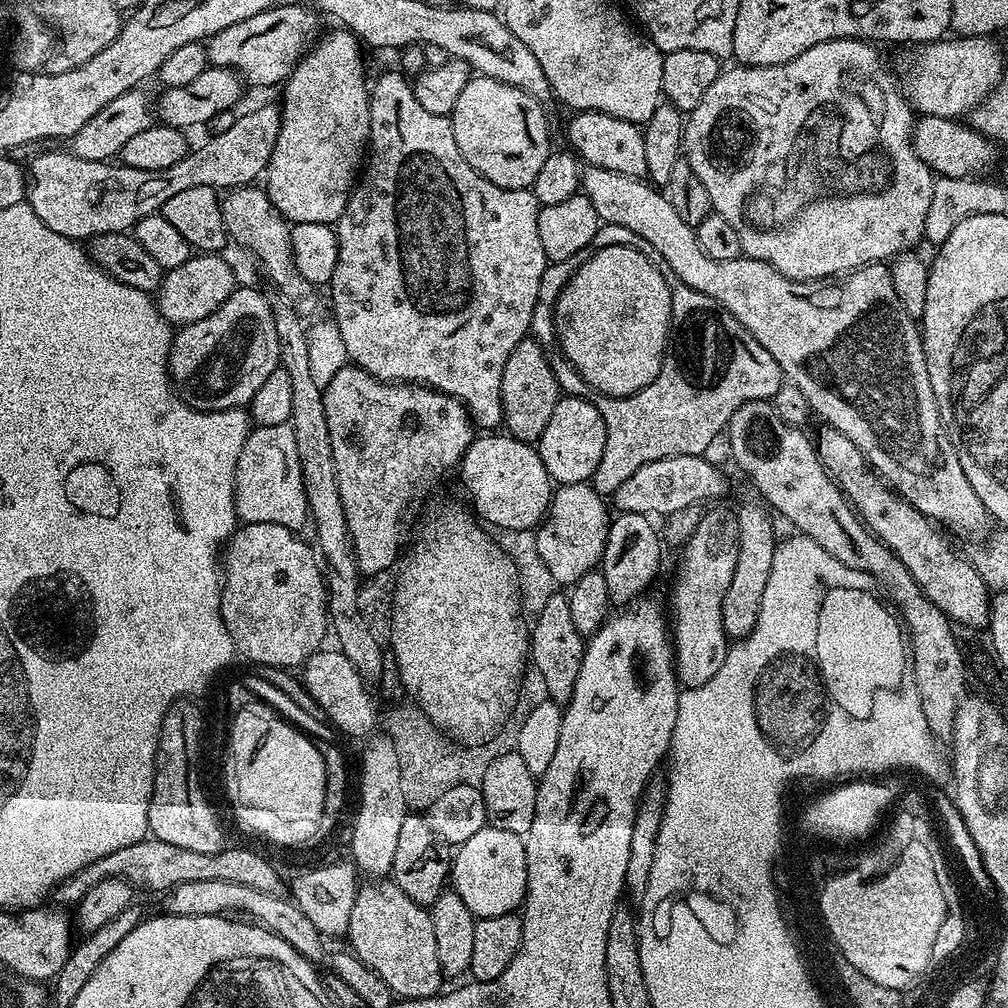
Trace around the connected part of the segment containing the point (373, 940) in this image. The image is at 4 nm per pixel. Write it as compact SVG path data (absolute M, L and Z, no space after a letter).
M391 879L368 882L357 891L346 940L352 943L350 951L386 982L393 997L430 998L445 987L446 977L438 958L438 942L434 942L434 922L429 909L406 898Z

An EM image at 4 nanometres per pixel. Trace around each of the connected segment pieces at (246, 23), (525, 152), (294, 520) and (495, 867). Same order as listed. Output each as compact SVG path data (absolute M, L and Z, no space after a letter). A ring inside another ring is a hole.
M283 4L254 14L254 18L234 22L234 26L226 26L224 30L207 37L209 65L213 68L229 68L252 84L283 85L293 68L300 63L307 32L316 28L316 20L308 16L307 7L304 9L300 4Z
M473 75L472 80L466 82L466 90L462 90L450 117L454 126L454 142L458 150L462 150L462 158L470 162L478 175L494 182L494 186L531 189L534 178L538 178L538 170L542 170L542 162L546 162L550 151L548 116L544 113L544 107L535 96L526 94L520 88L495 80L493 76Z
M291 423L256 426L249 431L236 467L236 515L244 524L270 522L293 530L309 523L306 490Z
M485 826L465 844L455 849L456 860L450 864L450 884L473 916L501 916L516 912L528 893L528 859L519 832Z

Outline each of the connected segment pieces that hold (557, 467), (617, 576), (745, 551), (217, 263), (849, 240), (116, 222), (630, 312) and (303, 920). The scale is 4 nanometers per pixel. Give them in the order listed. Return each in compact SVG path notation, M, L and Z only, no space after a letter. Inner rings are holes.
M561 395L546 430L542 430L538 451L546 470L557 485L591 481L592 475L598 470L598 462L602 462L609 451L606 422L602 422L602 414L598 414L591 399Z
M621 512L608 525L608 541L604 547L602 571L606 578L608 598L613 605L628 606L639 601L643 597L640 595L655 582L656 575L660 572L662 536L657 525L655 528L652 524L655 523L642 514Z
M744 504L738 508L740 518L740 550L738 566L734 566L734 578L730 578L730 590L726 590L726 598L722 602L722 626L726 634L733 640L743 640L754 630L754 622L758 620L758 610L762 602L762 590L766 590L766 578L770 578L770 562L774 562L774 550L778 537L772 530L772 519L769 513L754 504Z
M194 254L182 266L169 268L163 273L163 280L154 293L154 303L165 320L173 326L193 324L218 310L226 302L238 280L230 265L220 254Z
M837 39L827 40L794 58L790 62L782 62L774 66L735 66L725 67L718 78L714 78L706 94L702 94L702 102L687 113L684 125L682 152L690 162L694 174L706 186L710 194L710 202L715 215L726 218L734 230L738 230L740 241L744 247L743 255L753 260L761 260L773 264L779 272L791 280L807 280L820 282L824 276L847 274L865 264L878 264L891 261L902 252L915 249L924 239L926 213L930 210L930 196L934 194L932 185L934 173L931 168L918 158L912 145L912 129L914 127L914 109L908 103L903 91L892 89L892 80L888 77L888 68L880 57L881 50L875 43L867 40ZM755 192L764 192L766 199L772 203L772 220L748 220L748 199Z
M264 104L261 108L256 108L253 112L248 112L245 116L240 116L232 125L229 126L225 132L217 134L213 140L208 140L204 144L204 148L189 151L188 155L182 158L182 162L174 162L174 166L170 166L166 170L138 170L137 168L130 168L127 166L119 166L115 168L114 163L105 161L87 161L86 158L78 158L69 150L63 152L44 152L41 156L36 156L32 160L32 165L27 165L26 168L26 203L34 210L34 214L38 214L38 218L42 218L42 222L46 222L46 226L50 230L54 230L58 234L69 238L80 238L76 236L86 236L86 238L93 238L106 235L110 232L127 233L129 230L135 229L137 221L146 216L157 215L163 209L167 200L174 198L174 194L179 194L182 190L190 190L190 186L210 186L217 190L231 190L241 186L251 185L253 182L265 175L268 167L268 159L272 153L274 142L280 133L280 108L277 105Z
M611 244L610 247L595 249L593 255L581 267L580 265L573 271L571 279L564 287L562 294L554 305L553 321L556 338L560 340L559 348L563 356L571 362L576 370L583 376L583 380L588 386L599 395L610 397L633 396L638 390L644 389L646 385L654 380L660 373L664 365L664 350L668 336L671 335L671 290L665 281L663 274L657 270L648 256L642 254L636 248L624 244Z
M203 880L202 882L182 882L181 884L172 885L171 889L159 897L159 911L166 916L181 916L182 918L202 918L203 916L224 916L225 914L236 914L232 912L249 912L251 919L261 928L267 928L278 938L285 940L295 952L300 953L305 961L320 960L324 956L325 937L314 928L312 922L302 910L293 903L291 899L283 895L275 896L266 894L262 890L254 890L254 886L238 886L238 882L226 882L225 880Z

